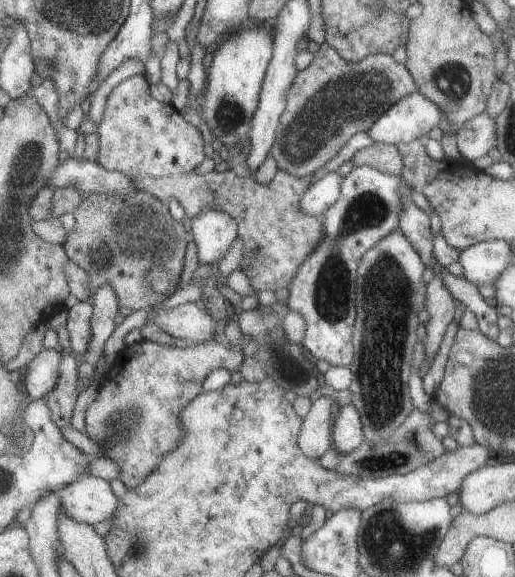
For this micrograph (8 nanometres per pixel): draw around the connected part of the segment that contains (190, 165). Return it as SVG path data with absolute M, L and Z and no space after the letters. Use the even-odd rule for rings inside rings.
M134 74L114 88L96 134L99 142L97 164L106 170L124 172L130 177L190 174L206 160L203 133L187 122L171 103L152 98L150 84L144 74Z

